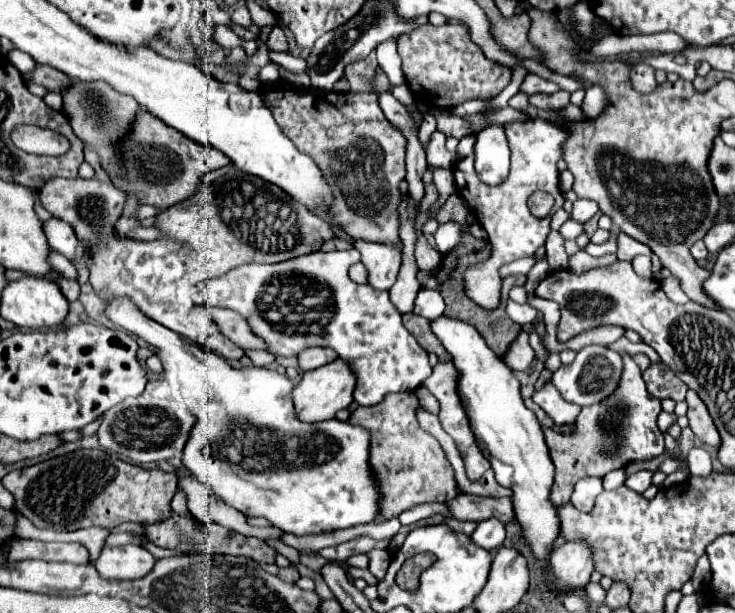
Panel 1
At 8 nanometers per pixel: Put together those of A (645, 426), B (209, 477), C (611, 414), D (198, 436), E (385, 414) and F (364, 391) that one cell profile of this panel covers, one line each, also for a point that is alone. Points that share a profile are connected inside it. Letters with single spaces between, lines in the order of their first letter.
A C
B D
E
F

